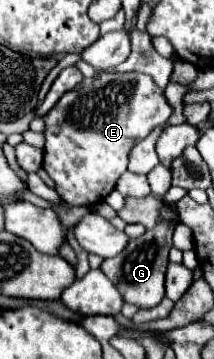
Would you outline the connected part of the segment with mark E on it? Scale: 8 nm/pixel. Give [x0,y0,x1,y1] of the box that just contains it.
[44,73,172,205]

